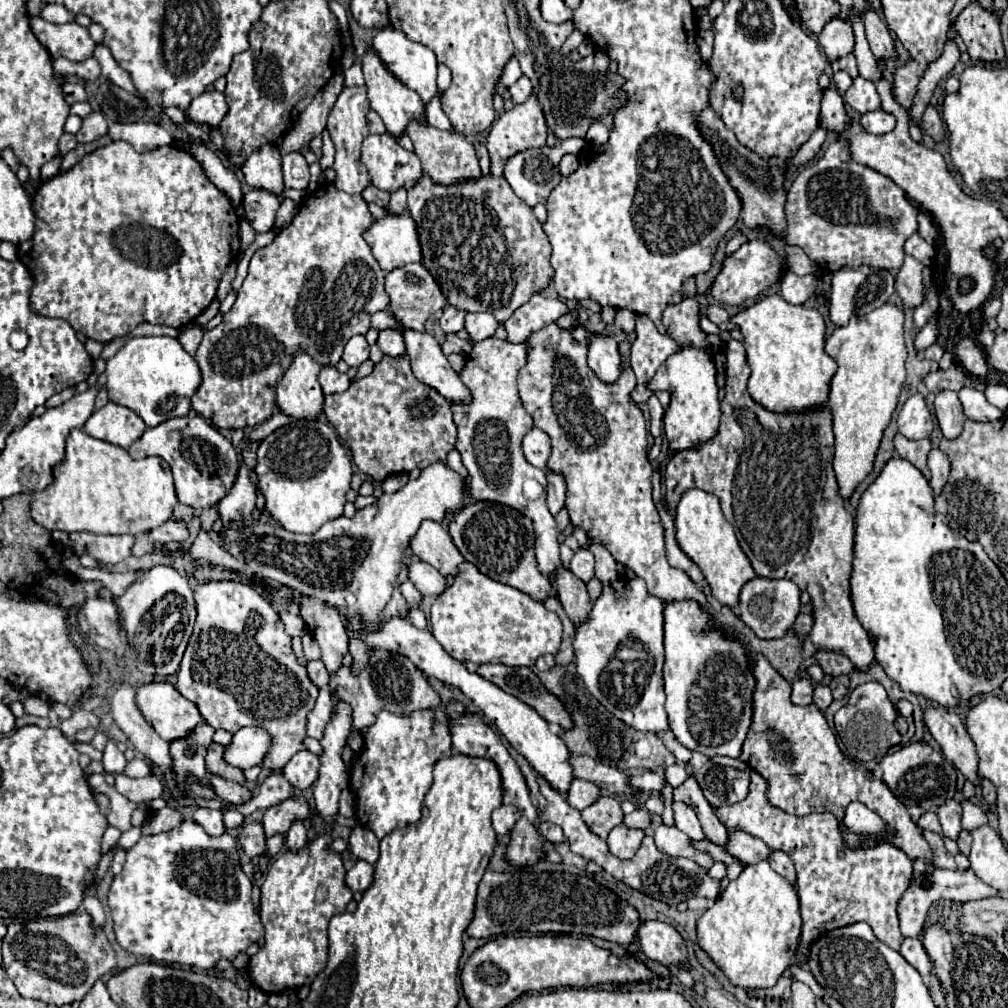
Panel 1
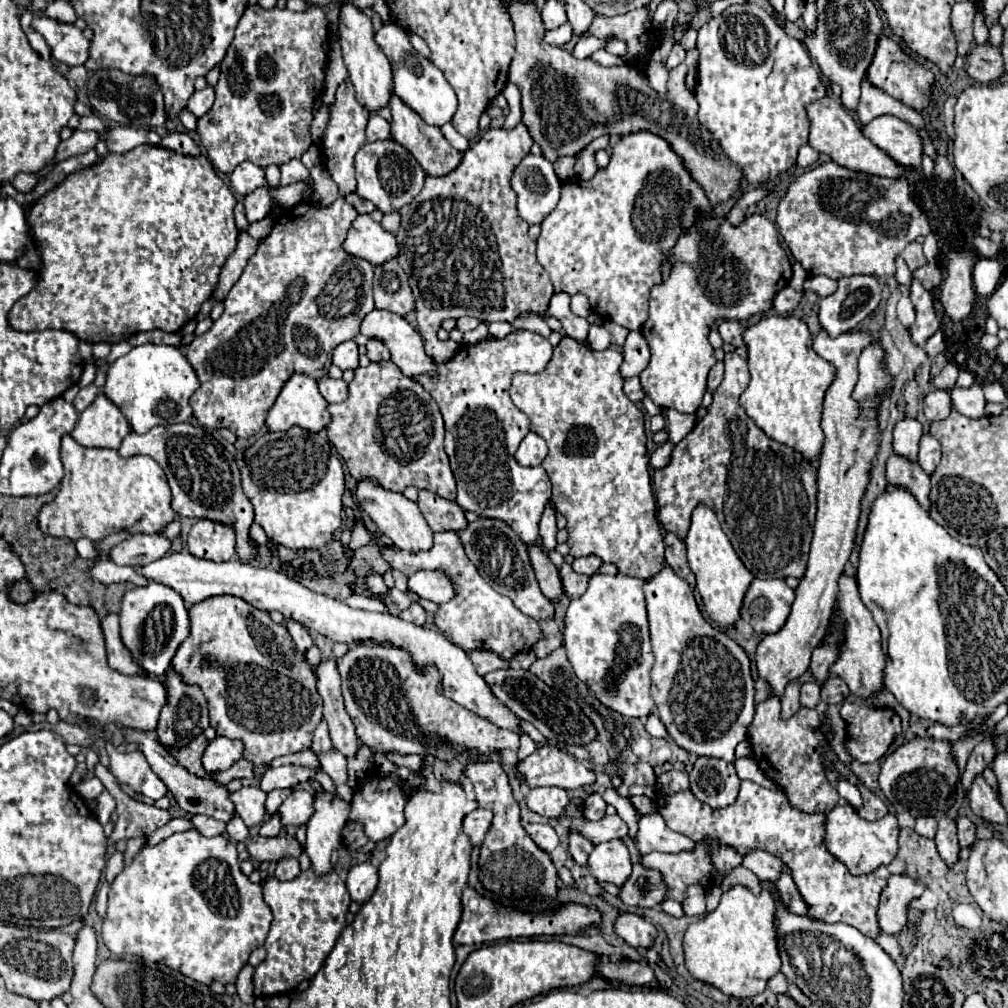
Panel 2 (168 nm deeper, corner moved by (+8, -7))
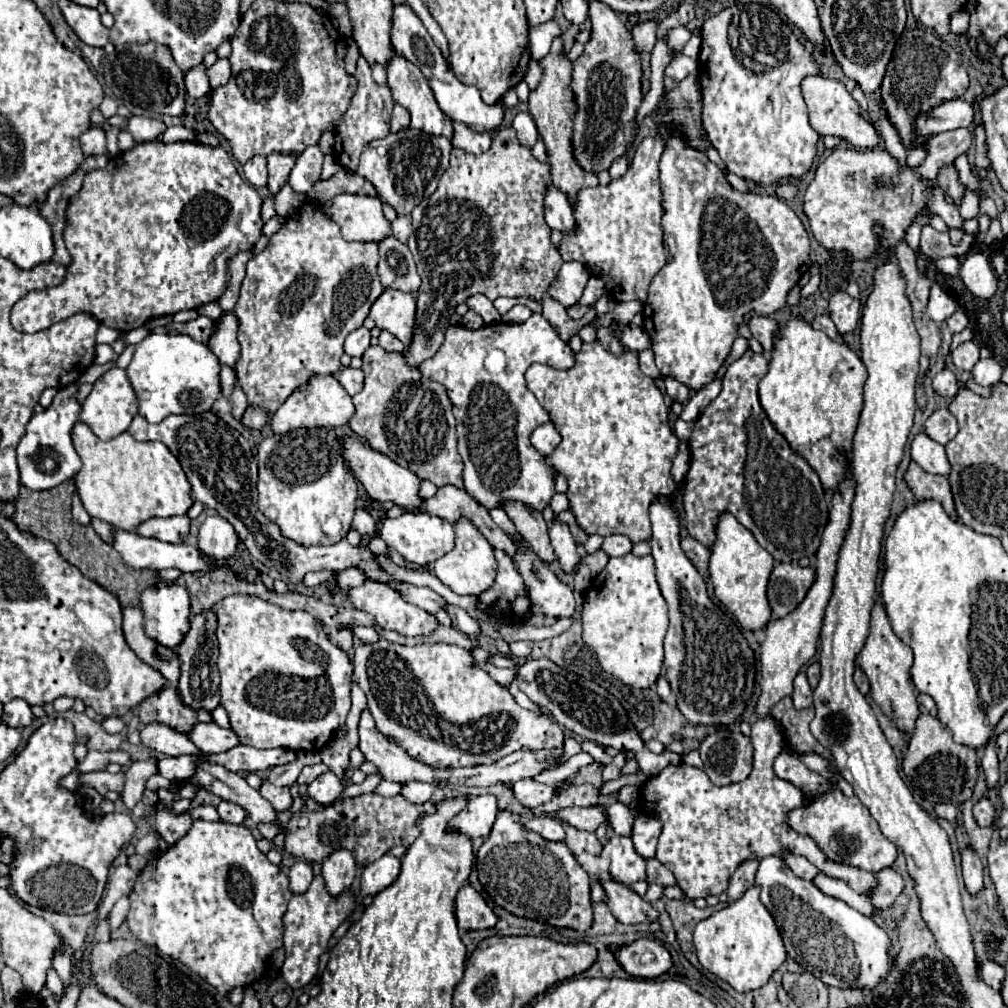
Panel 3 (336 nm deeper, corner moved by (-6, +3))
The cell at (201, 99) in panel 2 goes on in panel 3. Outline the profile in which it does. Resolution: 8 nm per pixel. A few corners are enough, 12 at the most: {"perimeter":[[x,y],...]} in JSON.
{"perimeter":[[218,59],[208,69],[212,89],[230,79],[228,59]]}

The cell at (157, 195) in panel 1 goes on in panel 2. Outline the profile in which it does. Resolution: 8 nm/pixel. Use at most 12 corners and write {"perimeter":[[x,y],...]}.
{"perimeter":[[140,145],[26,213],[24,333],[192,321],[236,249],[204,155]]}

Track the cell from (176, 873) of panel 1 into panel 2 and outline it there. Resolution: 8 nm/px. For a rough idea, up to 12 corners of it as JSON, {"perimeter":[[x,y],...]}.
{"perimeter":[[198,829],[114,879],[102,939],[236,983],[272,911]]}

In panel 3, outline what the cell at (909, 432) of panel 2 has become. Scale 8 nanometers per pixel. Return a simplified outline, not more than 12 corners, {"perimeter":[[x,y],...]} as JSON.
{"perimeter":[[926,433],[912,441],[912,459],[928,473],[948,475],[944,447]]}

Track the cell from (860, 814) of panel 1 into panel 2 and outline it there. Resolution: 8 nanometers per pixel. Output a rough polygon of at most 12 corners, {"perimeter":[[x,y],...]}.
{"perimeter":[[852,807],[826,813],[826,849],[852,875],[888,865],[898,821]]}

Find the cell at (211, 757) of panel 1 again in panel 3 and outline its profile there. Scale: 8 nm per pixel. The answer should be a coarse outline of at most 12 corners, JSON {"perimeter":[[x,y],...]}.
{"perimeter":[[170,687],[142,701],[144,725],[160,723],[184,735],[212,721],[202,709],[182,705]]}

